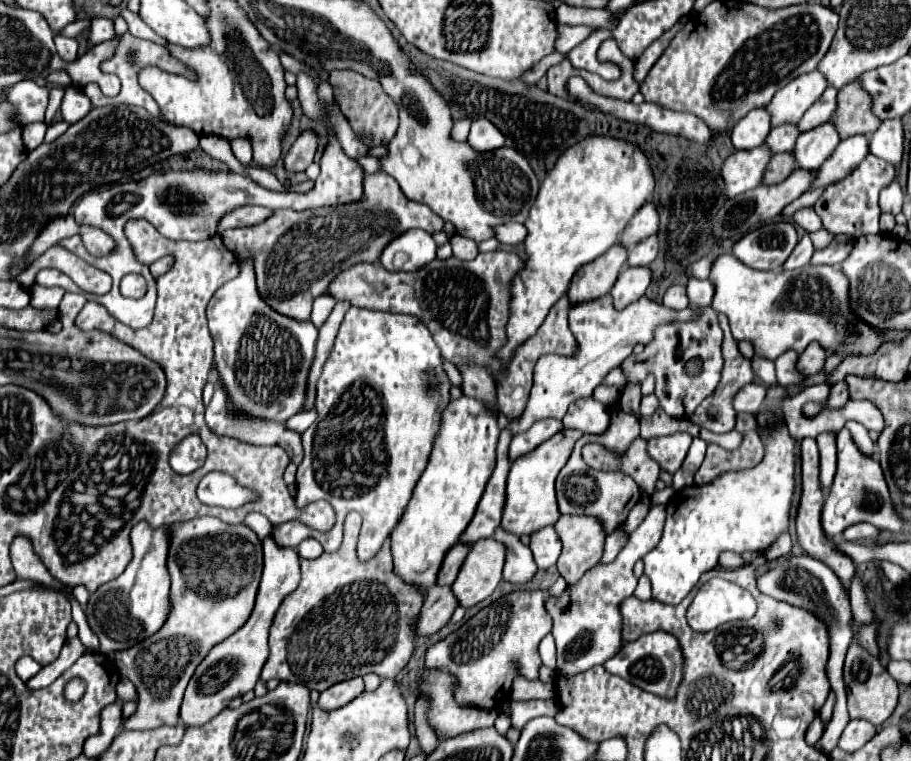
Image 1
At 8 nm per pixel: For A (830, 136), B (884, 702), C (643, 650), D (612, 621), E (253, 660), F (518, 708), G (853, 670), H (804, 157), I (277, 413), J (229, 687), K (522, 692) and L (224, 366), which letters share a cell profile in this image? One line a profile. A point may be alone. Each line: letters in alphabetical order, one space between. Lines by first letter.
A H
B G
C
D
E J
F
I L
K

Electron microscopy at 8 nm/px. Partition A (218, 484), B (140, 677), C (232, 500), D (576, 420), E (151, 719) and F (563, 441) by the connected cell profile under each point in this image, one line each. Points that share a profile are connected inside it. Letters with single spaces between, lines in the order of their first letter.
A C
B E
D
F

